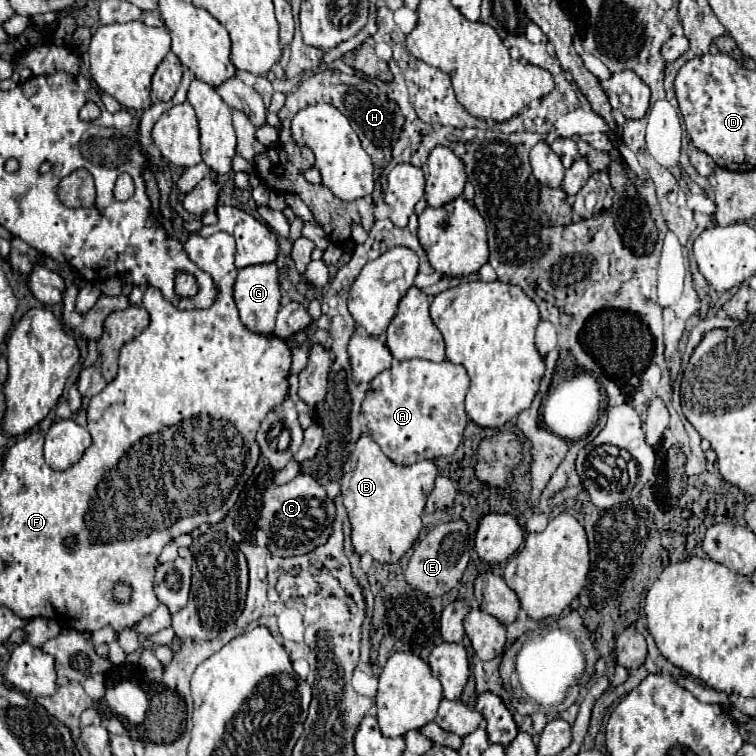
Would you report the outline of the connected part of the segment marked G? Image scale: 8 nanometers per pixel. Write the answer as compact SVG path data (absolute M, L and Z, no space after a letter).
M275 263L239 269L235 281L235 303L243 325L255 333L273 333L281 299L277 277Z

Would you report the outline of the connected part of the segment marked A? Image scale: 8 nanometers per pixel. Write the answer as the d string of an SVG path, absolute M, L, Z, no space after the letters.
M423 359L393 361L391 369L371 381L363 401L363 415L369 419L367 433L395 463L413 465L423 459L451 455L461 443L469 421L463 405L467 389L469 377L463 365Z

